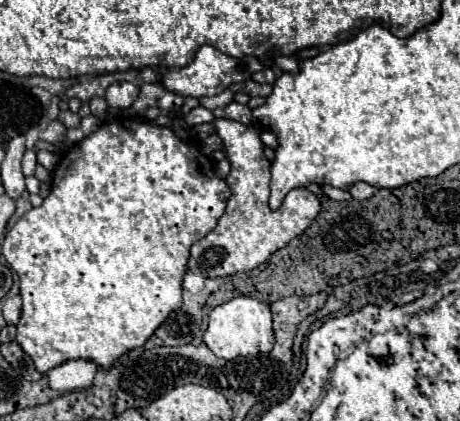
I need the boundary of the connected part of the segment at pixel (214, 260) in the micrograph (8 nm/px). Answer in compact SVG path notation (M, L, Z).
M214 119L212 121L216 133L222 137L224 147L226 147L226 157L230 159L230 175L226 177L230 189L232 189L232 197L228 199L226 211L220 217L218 225L198 243L192 245L190 249L190 261L188 261L188 271L204 275L204 277L224 277L224 275L234 275L234 273L242 273L242 271L250 271L254 267L258 267L260 263L268 261L270 255L278 249L282 249L288 241L300 237L316 219L316 215L320 213L320 199L310 193L308 189L292 189L286 199L282 201L280 209L272 211L268 205L268 197L270 197L270 161L264 157L264 143L260 139L260 127L256 123L252 125L244 125L238 123L234 119Z

